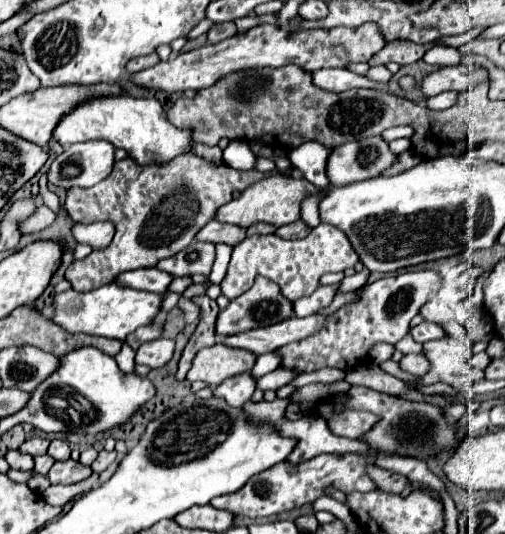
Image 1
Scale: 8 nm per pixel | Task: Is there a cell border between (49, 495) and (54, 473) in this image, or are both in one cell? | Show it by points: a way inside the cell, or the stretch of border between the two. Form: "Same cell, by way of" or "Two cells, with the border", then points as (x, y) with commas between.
Two cells, with the border (52, 485), (73, 485), (89, 478), (92, 475), (92, 472)

